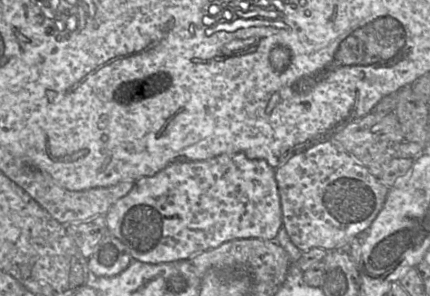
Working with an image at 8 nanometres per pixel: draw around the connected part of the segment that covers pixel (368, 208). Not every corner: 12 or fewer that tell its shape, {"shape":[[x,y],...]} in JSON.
{"shape":[[332,140],[275,170],[301,251],[367,232],[389,187]]}

